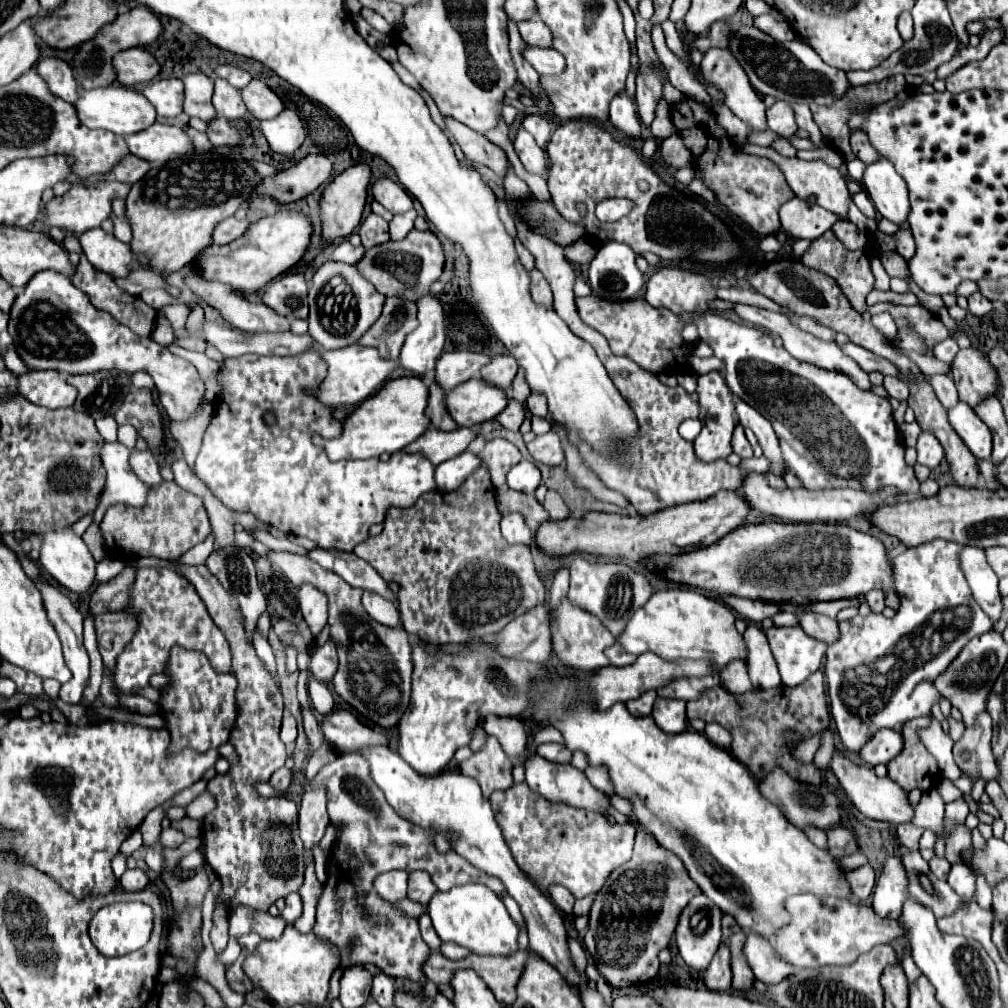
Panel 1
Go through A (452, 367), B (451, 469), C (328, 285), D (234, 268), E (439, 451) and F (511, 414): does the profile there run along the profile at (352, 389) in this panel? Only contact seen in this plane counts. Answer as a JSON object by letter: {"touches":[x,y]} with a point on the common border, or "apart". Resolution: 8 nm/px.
{"A":"apart","B":"apart","C":{"touches":[339,347]},"D":"apart","E":"apart","F":"apart"}

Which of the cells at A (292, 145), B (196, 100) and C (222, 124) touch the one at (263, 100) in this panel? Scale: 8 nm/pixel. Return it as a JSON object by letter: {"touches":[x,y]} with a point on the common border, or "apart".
{"A":{"touches":[273,118]},"B":"apart","C":"apart"}

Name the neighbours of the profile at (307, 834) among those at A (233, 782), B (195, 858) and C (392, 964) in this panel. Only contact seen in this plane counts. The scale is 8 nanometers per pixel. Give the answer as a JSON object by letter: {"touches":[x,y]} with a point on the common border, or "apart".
{"A":{"touches":[299,832]},"B":"apart","C":{"touches":[326,799]}}

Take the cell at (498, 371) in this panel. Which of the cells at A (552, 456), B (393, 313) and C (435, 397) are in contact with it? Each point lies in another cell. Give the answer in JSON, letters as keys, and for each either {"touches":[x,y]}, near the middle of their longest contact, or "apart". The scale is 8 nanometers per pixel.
{"A":"apart","B":"apart","C":"apart"}

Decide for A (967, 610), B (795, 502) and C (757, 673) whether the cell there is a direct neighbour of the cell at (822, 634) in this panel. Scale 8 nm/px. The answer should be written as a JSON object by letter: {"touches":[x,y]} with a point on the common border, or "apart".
{"A":{"touches":[839,636]},"B":"apart","C":"apart"}

